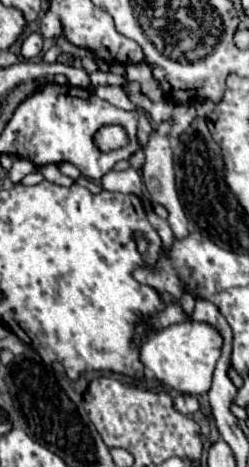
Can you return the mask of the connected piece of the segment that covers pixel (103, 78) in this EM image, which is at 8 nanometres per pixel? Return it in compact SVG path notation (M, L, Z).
M96 71L92 73L92 85L88 87L90 91L96 89L96 85L120 85L126 83L126 79L118 79L118 75L112 75L112 73L104 73L104 71Z

